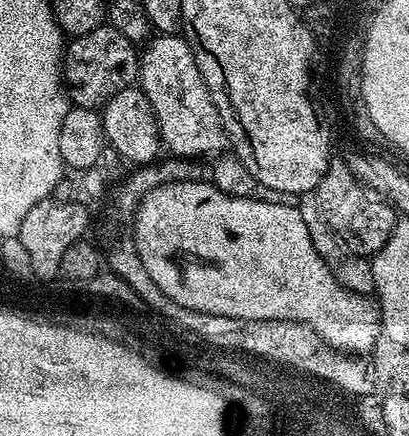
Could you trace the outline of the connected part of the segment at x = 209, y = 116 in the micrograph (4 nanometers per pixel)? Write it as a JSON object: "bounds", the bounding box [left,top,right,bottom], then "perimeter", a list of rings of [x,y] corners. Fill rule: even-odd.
{"bounds":[137,34,228,157],"perimeter":[[[155,34],[141,48],[137,82],[154,110],[158,138],[171,156],[208,157],[204,155],[227,146],[228,136],[220,113],[196,65],[196,57],[181,34]]]}

